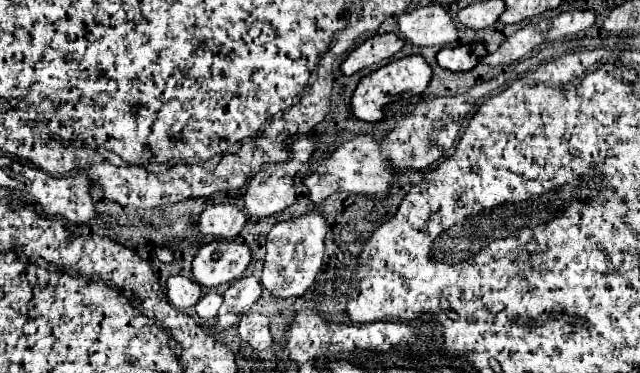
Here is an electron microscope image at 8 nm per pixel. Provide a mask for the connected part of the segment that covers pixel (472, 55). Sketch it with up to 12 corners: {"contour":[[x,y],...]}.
{"contour":[[472,44],[444,48],[436,54],[440,68],[472,70],[484,50]]}

